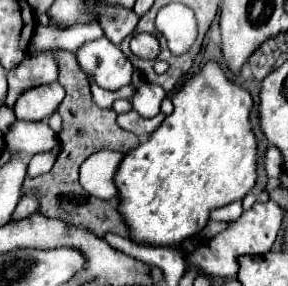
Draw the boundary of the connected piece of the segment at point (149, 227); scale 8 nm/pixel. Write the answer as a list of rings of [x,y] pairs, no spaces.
[[[209,60],[203,70],[199,74],[193,74],[189,76],[171,96],[171,102],[175,106],[173,114],[169,114],[163,124],[147,138],[147,142],[141,142],[135,150],[131,150],[129,154],[125,154],[123,162],[119,164],[119,170],[115,174],[115,184],[119,188],[119,196],[121,196],[121,204],[119,204],[119,212],[123,216],[123,220],[127,222],[127,228],[129,228],[129,234],[131,238],[137,242],[149,242],[153,246],[165,246],[165,244],[179,244],[191,236],[195,236],[197,232],[201,232],[209,220],[209,212],[215,210],[215,208],[221,208],[229,202],[235,202],[235,200],[243,200],[247,192],[253,190],[255,182],[257,182],[257,160],[259,160],[259,148],[257,148],[257,136],[253,132],[253,126],[251,126],[251,110],[253,110],[253,96],[237,86],[235,82],[231,82],[225,72],[221,70],[221,66],[215,62],[215,60]]]

